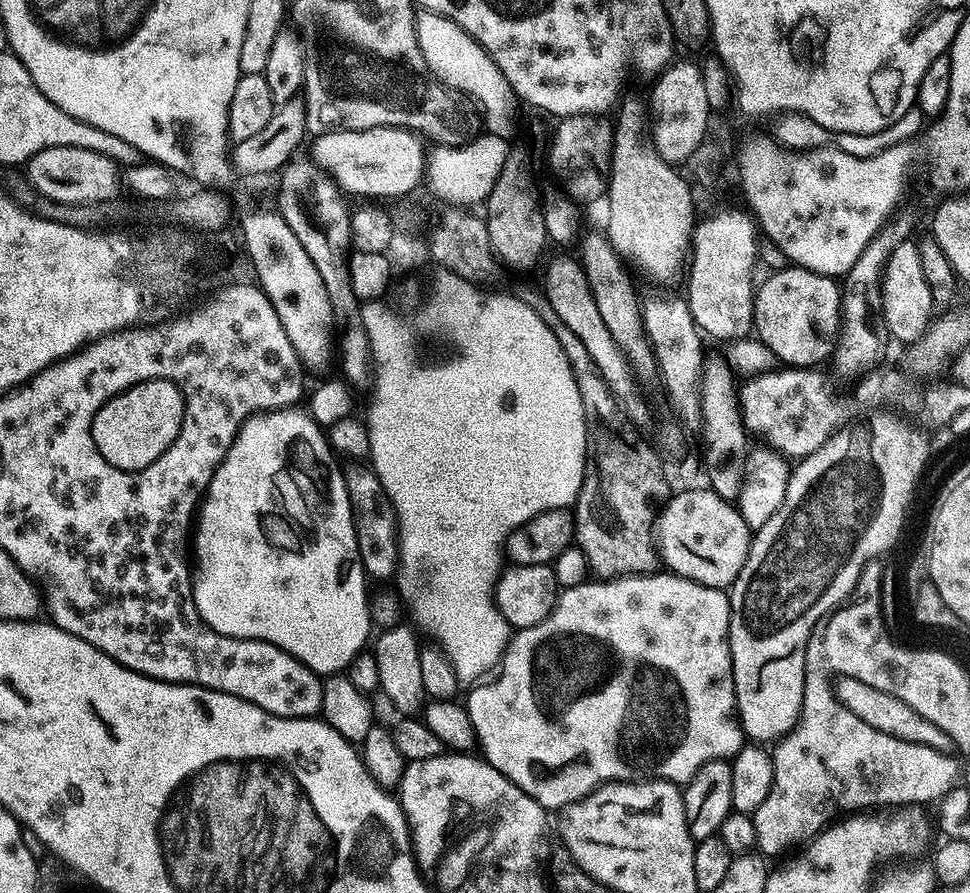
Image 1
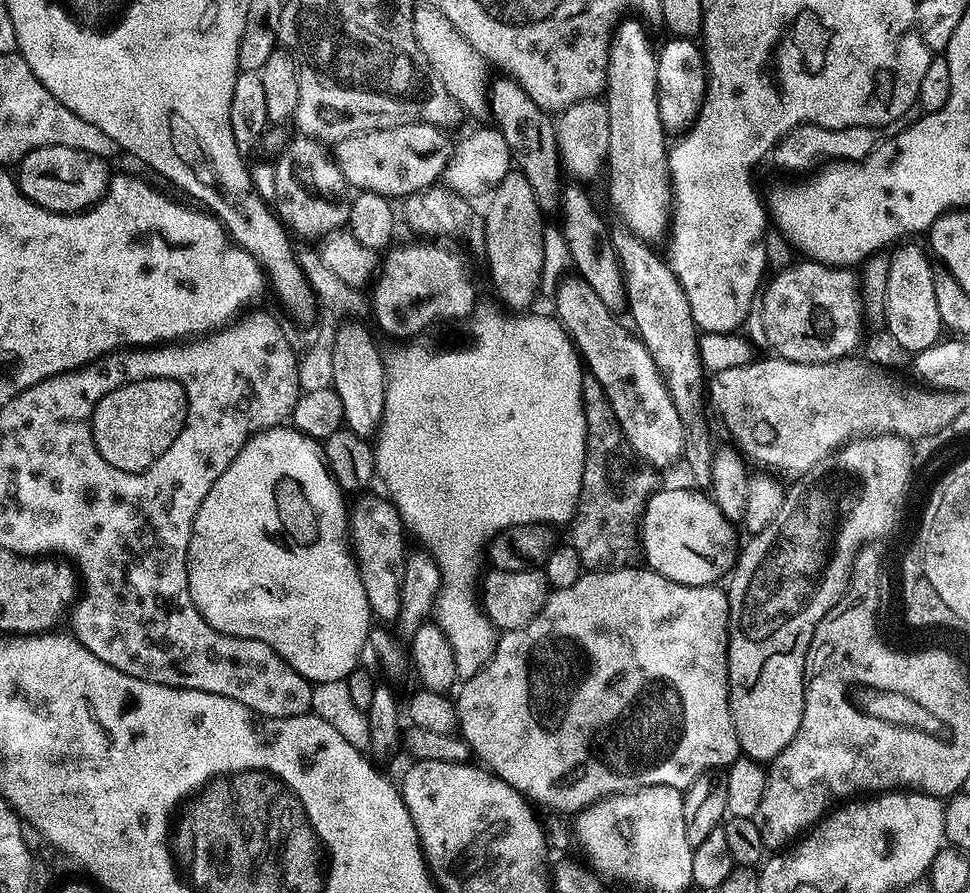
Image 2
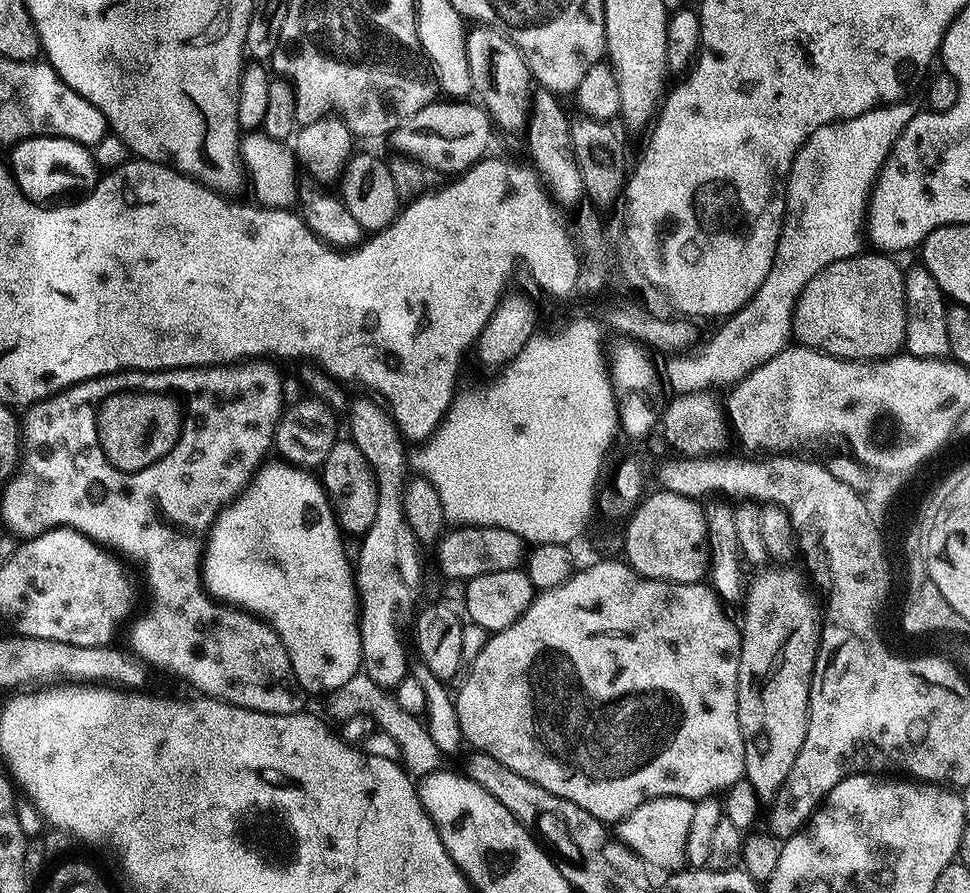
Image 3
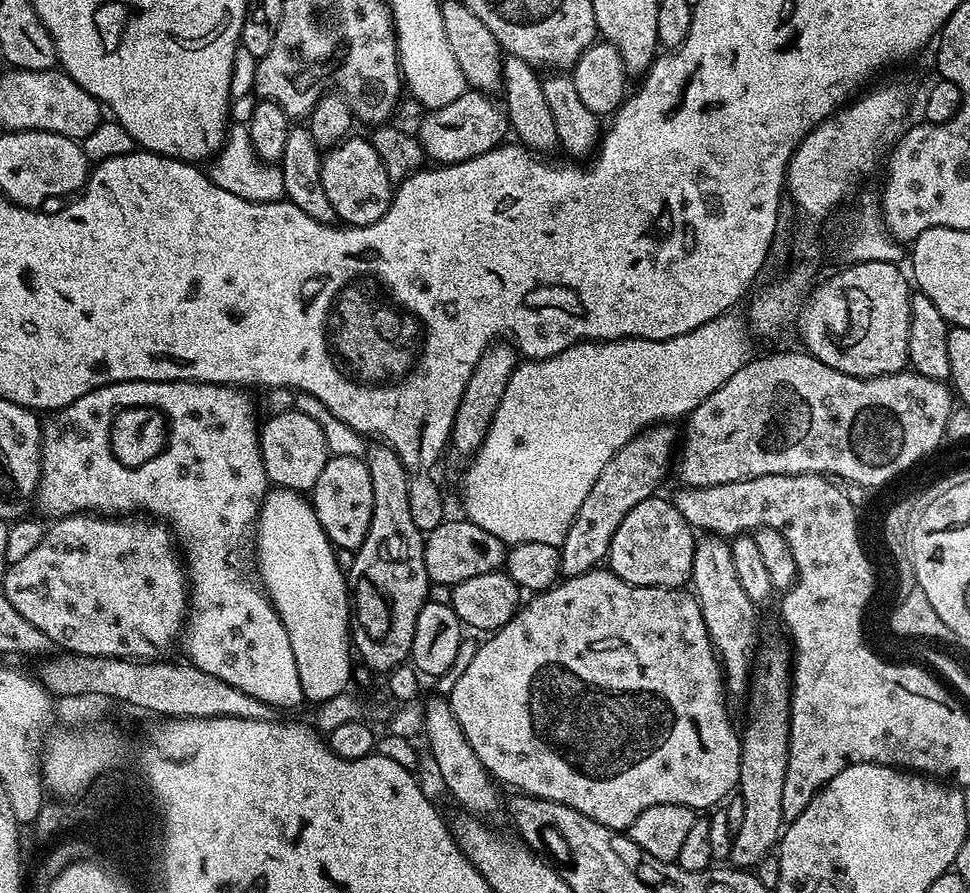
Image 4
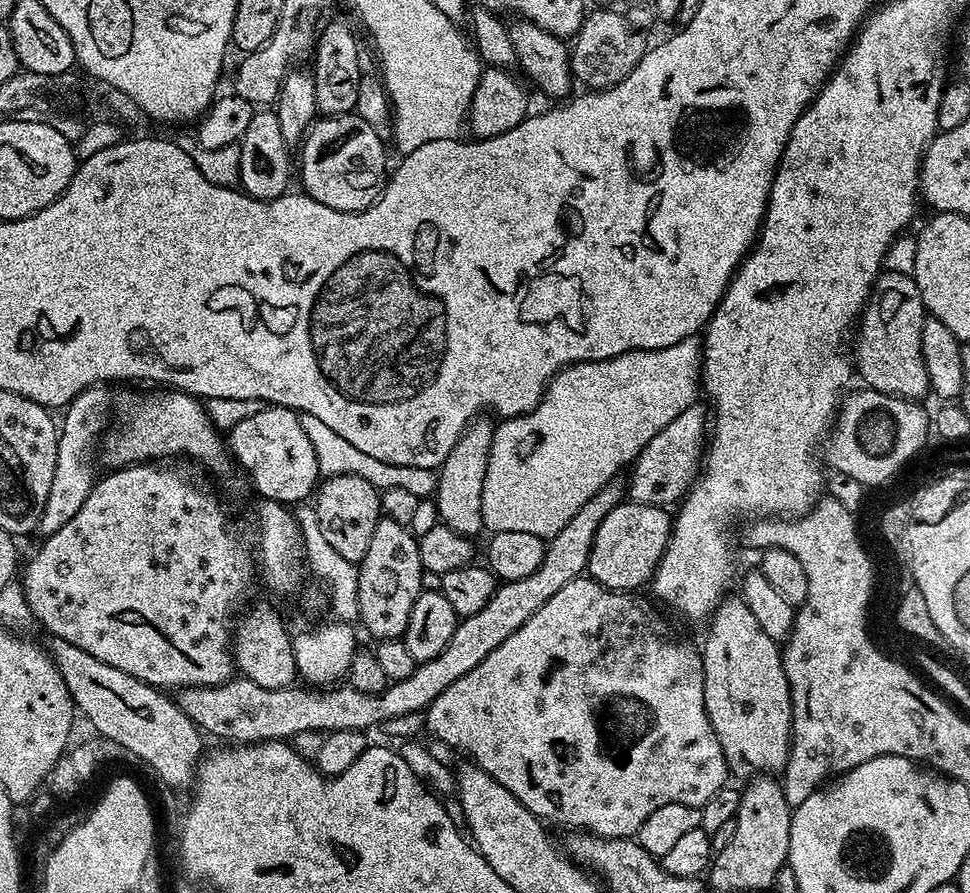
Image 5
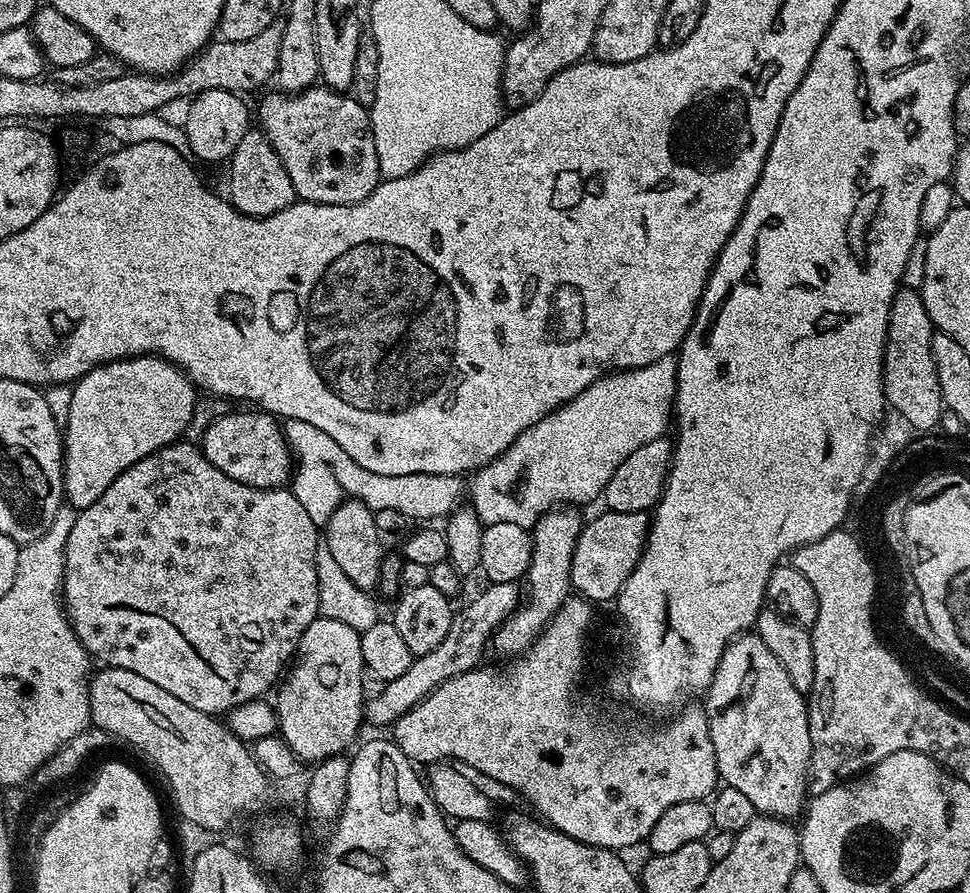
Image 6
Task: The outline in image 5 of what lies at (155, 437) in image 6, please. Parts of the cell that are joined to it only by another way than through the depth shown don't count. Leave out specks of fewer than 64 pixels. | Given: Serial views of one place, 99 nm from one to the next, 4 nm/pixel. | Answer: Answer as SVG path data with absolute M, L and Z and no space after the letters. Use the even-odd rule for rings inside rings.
M107 387L88 388L82 394L75 396L72 403L63 409L64 424L62 420L58 428L60 441L58 462L54 466L54 482L50 482L50 498L46 498L46 510L42 510L38 529L39 535L42 534L41 537L47 538L62 530L62 526L66 526L66 522L70 522L70 518L74 518L74 514L82 510L82 502L86 502L86 498L92 492L94 483L92 459L95 456L97 459L98 441L105 431L104 423L108 420L108 407L112 404L112 396L104 388Z

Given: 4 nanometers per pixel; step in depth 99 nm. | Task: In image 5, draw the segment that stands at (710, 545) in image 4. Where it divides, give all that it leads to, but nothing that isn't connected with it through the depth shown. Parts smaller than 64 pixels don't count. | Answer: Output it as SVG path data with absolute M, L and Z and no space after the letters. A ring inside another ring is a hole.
M739 595L731 596L717 604L707 625L708 637L702 643L706 714L733 777L755 778L761 774L780 774L788 766L788 750L792 747L792 695L784 669L782 648L777 640L762 630L761 623L754 618L746 602Z

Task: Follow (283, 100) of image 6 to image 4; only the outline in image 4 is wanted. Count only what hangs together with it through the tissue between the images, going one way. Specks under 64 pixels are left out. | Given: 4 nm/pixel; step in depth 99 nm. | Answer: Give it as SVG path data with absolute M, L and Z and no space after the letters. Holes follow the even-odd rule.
M349 135L335 148L327 149L320 162L320 173L322 190L326 190L326 198L330 198L330 206L334 206L337 217L345 225L361 228L378 222L378 218L386 214L392 205L394 184L387 177L386 168L371 141L356 135Z

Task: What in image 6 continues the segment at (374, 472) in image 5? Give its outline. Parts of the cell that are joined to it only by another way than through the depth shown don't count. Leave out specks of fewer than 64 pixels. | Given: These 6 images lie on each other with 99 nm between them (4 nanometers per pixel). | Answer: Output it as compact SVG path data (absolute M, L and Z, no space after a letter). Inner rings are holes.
M290 420L290 421L287 421L287 423L285 423L283 425L283 430L284 430L284 436L288 440L288 447L292 449L292 454L294 457L294 471L290 477L290 490L297 497L304 500L304 499L308 498L308 496L307 496L308 483L311 482L312 476L316 480L321 480L321 482L324 483L324 509L322 510L322 512L325 517L332 514L334 512L334 510L336 509L336 507L338 507L340 505L341 500L345 499L345 498L360 500L360 501L362 501L362 503L364 503L364 505L366 505L366 507L368 509L371 510L371 512L375 512L377 514L383 514L383 512L400 512L400 511L402 511L406 506L406 499L418 500L422 497L424 497L424 498L432 498L432 497L440 498L442 496L448 495L450 492L449 484L451 484L451 483L442 474L394 474L393 476L385 476L385 477L383 477L383 480L382 480L382 477L379 476L378 474L374 474L370 470L362 470L362 466L358 466L358 462L354 462L354 458L350 458L350 454L346 454L342 450L342 446L338 446L338 442L334 442L334 438L330 438L330 434L326 434L326 430L318 430L318 426L310 426L310 422L302 422L301 420ZM381 480L382 480L382 484L384 484L384 496L380 496L380 492L378 489L372 488L375 486L375 484L380 484Z

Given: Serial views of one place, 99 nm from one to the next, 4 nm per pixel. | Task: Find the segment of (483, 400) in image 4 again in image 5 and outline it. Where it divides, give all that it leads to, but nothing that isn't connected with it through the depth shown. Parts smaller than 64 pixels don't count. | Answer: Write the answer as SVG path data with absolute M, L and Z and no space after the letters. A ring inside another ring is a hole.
M477 418L465 428L454 450L446 454L436 478L434 503L439 523L469 538L485 531L482 518L482 486L486 482L486 466L490 466L492 439L496 433L493 421Z

